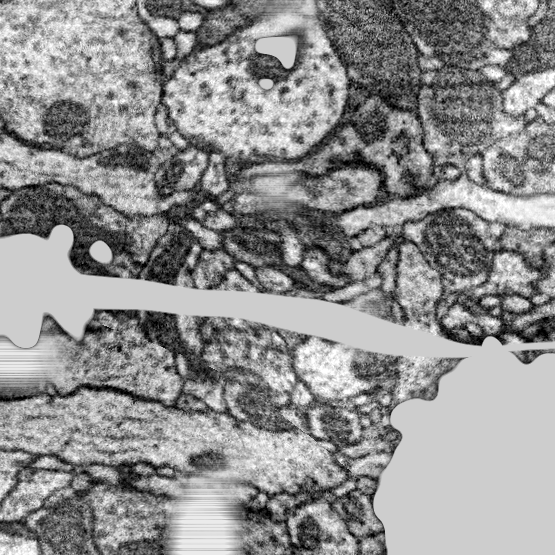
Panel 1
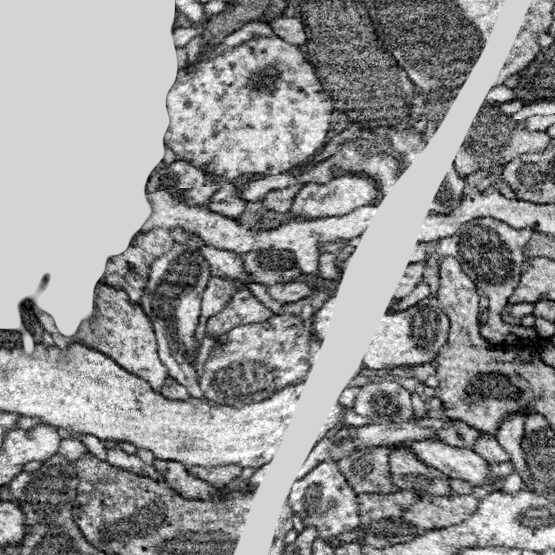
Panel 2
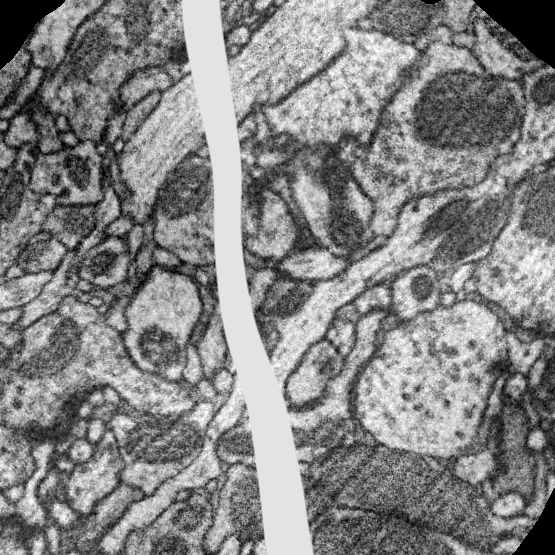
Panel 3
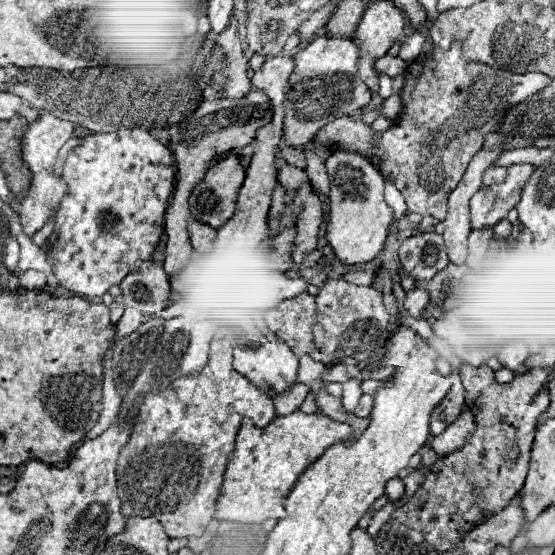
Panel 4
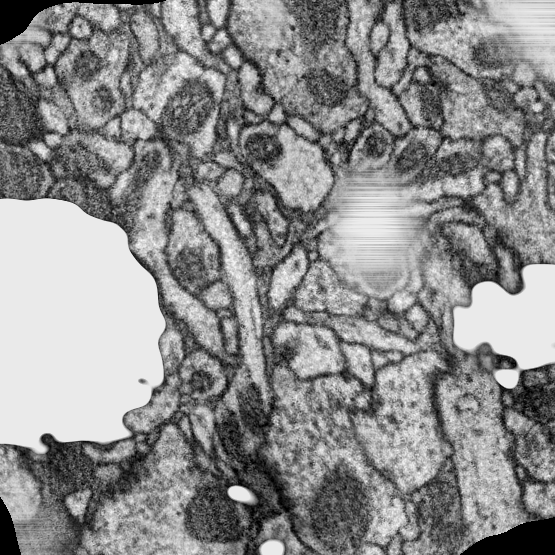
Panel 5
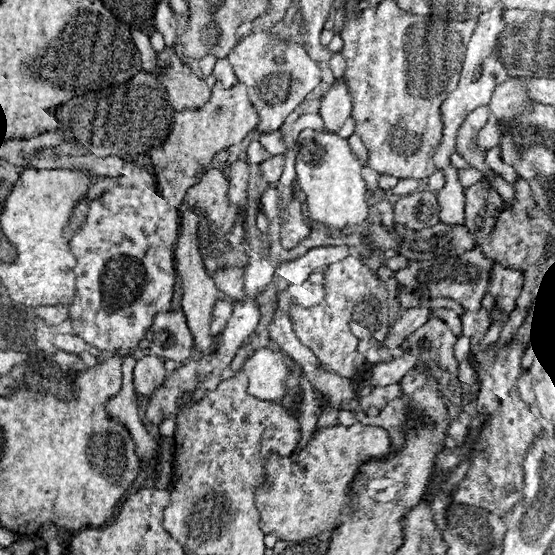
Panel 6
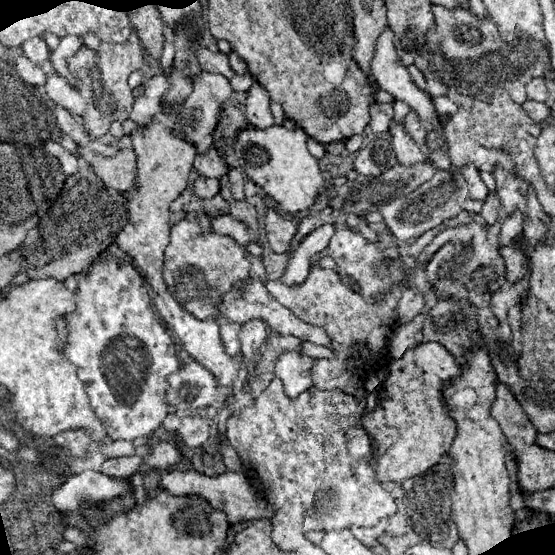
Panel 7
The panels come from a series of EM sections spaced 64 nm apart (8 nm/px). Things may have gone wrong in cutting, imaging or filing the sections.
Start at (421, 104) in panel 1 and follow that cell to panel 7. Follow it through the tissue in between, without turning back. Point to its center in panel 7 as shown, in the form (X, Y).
(119, 172)

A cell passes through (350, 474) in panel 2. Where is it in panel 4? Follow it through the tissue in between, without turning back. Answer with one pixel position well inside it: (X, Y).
(455, 285)

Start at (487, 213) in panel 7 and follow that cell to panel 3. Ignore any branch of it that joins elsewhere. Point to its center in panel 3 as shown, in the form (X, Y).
(163, 17)

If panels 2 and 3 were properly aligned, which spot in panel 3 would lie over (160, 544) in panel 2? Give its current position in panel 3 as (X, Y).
(113, 23)

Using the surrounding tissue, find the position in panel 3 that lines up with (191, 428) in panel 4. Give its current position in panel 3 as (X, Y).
(430, 150)

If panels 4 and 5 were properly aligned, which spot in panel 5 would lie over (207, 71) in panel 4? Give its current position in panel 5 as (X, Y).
(82, 168)

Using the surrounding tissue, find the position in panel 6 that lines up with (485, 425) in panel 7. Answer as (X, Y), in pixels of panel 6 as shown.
(387, 523)

